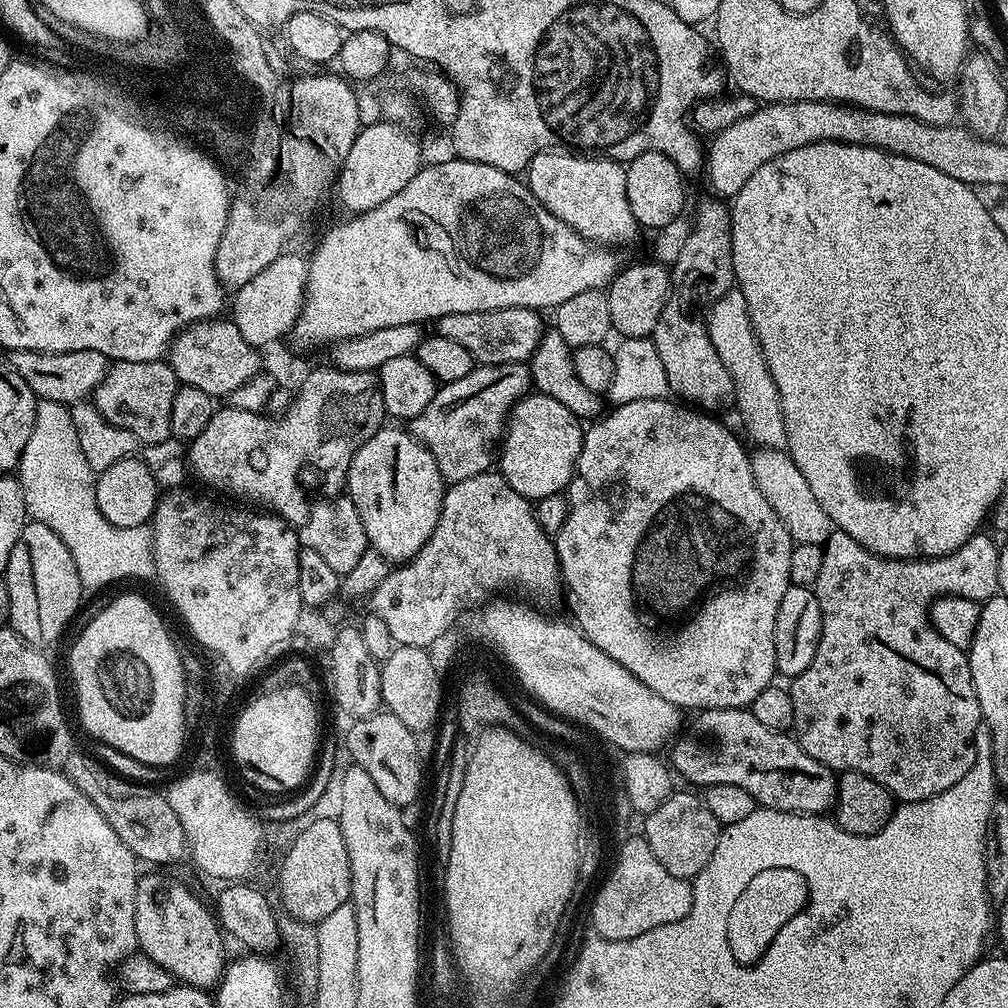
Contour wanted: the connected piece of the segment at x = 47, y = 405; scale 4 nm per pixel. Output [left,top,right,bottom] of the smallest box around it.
[18,400,156,589]

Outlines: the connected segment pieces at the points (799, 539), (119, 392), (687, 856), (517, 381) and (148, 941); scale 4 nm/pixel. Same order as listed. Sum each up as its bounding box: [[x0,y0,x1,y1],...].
[[750,448,832,546],[94,360,173,445],[642,791,721,881],[410,363,532,481],[136,870,226,989]]

